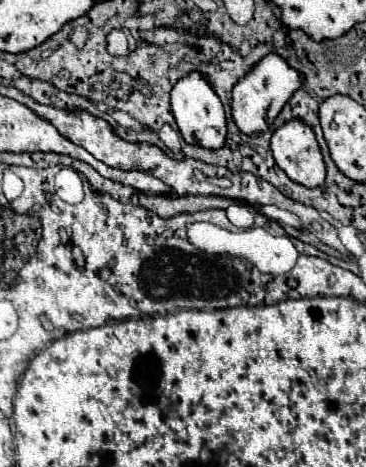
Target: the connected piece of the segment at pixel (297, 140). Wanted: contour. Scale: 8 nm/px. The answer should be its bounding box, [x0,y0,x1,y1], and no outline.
[272,120,326,188]

